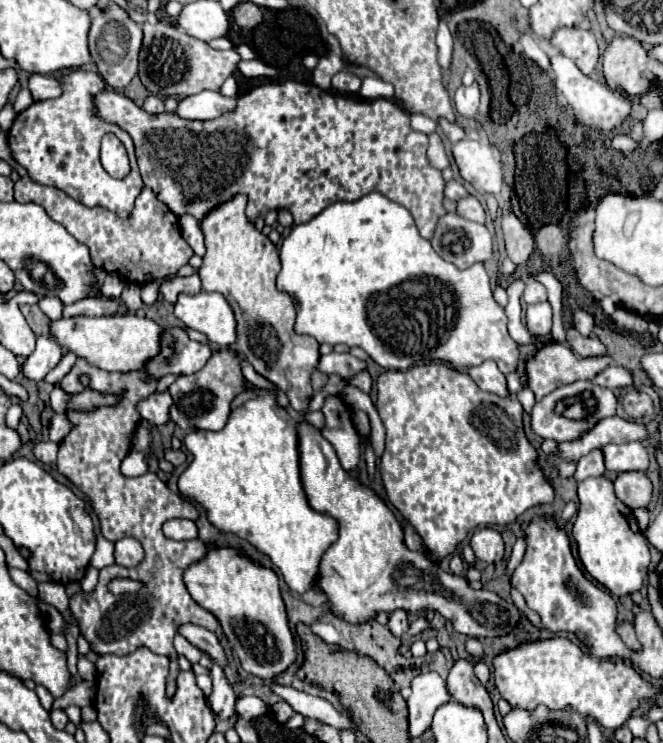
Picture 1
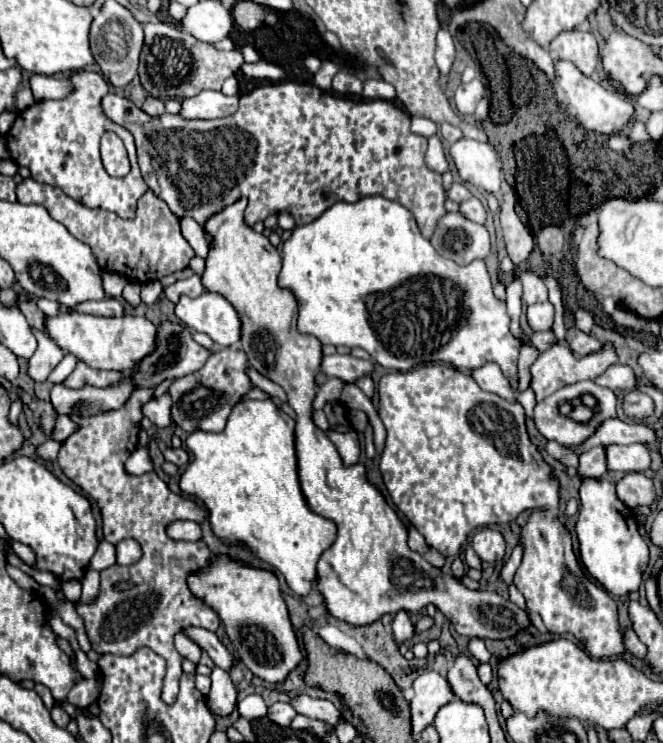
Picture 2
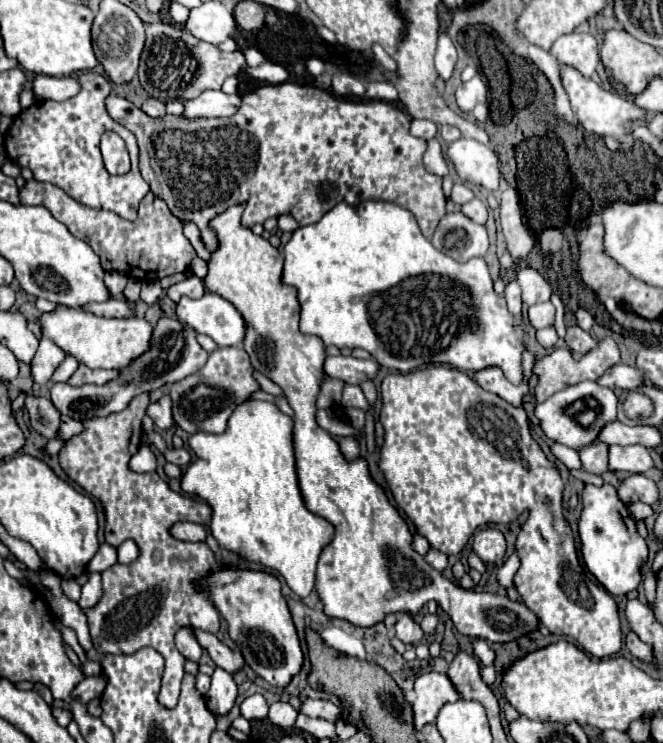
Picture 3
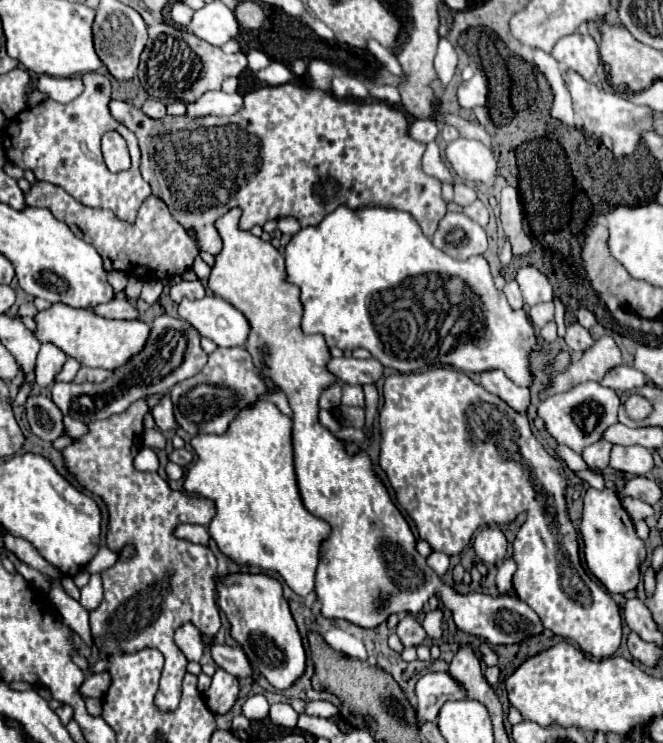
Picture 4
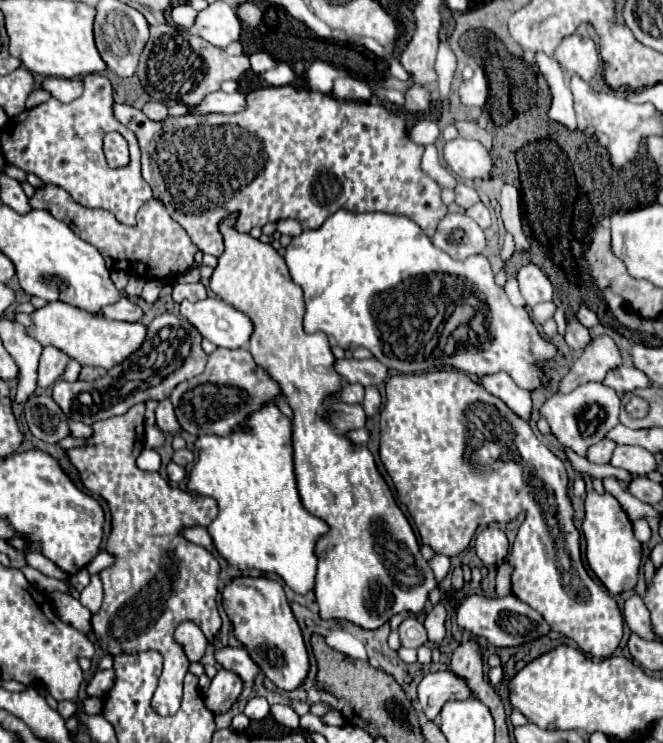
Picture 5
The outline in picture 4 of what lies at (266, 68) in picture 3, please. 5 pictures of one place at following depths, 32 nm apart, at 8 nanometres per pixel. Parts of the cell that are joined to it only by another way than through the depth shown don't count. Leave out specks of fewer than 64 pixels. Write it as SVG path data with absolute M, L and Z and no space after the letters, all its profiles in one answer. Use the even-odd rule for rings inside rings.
M274 62L274 64L270 64L268 68L256 72L256 76L258 76L262 82L268 82L270 86L288 84L288 82L294 78L294 74L290 72L290 68L284 66L284 64L280 64L280 62Z

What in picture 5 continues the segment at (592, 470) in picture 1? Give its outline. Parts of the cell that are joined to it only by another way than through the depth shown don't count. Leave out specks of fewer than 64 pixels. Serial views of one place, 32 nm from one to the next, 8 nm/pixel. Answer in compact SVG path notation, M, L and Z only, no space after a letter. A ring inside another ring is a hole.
M604 438L588 450L588 460L596 462L596 464L606 464L606 462L610 462L614 448L616 448L616 442L610 438Z

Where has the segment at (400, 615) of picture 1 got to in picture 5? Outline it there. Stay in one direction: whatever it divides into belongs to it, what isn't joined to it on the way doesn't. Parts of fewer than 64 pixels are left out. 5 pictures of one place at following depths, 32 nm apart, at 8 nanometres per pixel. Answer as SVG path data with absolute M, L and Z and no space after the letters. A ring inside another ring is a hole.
M406 618L400 628L400 640L402 640L402 646L406 648L420 648L422 644L428 642L428 636L426 636L426 628L422 622L418 622L416 618Z

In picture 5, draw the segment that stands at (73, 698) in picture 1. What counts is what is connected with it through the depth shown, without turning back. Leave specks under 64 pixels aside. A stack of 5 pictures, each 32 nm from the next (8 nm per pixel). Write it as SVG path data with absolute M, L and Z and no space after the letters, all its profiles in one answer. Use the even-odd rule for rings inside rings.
M98 670L98 672L94 674L94 678L92 678L92 680L88 682L88 686L86 686L88 696L104 698L104 696L108 694L108 690L112 688L114 680L116 680L114 670Z

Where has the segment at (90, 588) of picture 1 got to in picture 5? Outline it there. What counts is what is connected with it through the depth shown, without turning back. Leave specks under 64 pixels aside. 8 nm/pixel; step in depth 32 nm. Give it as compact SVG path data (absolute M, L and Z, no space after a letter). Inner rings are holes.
M92 576L88 586L80 593L79 600L92 614L98 614L98 610L102 606L102 584L100 584L98 576Z

